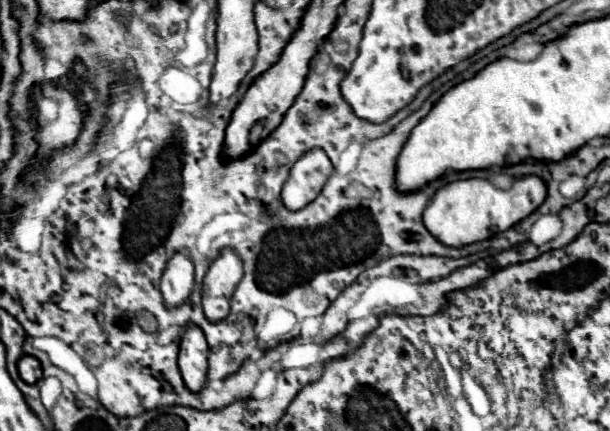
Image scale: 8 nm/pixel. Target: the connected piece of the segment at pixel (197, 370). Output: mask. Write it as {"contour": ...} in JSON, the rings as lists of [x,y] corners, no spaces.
{"contour":[[[188,326],[180,340],[180,356],[178,366],[182,370],[182,378],[186,386],[196,392],[204,386],[208,372],[208,344],[200,330],[200,326]]]}

